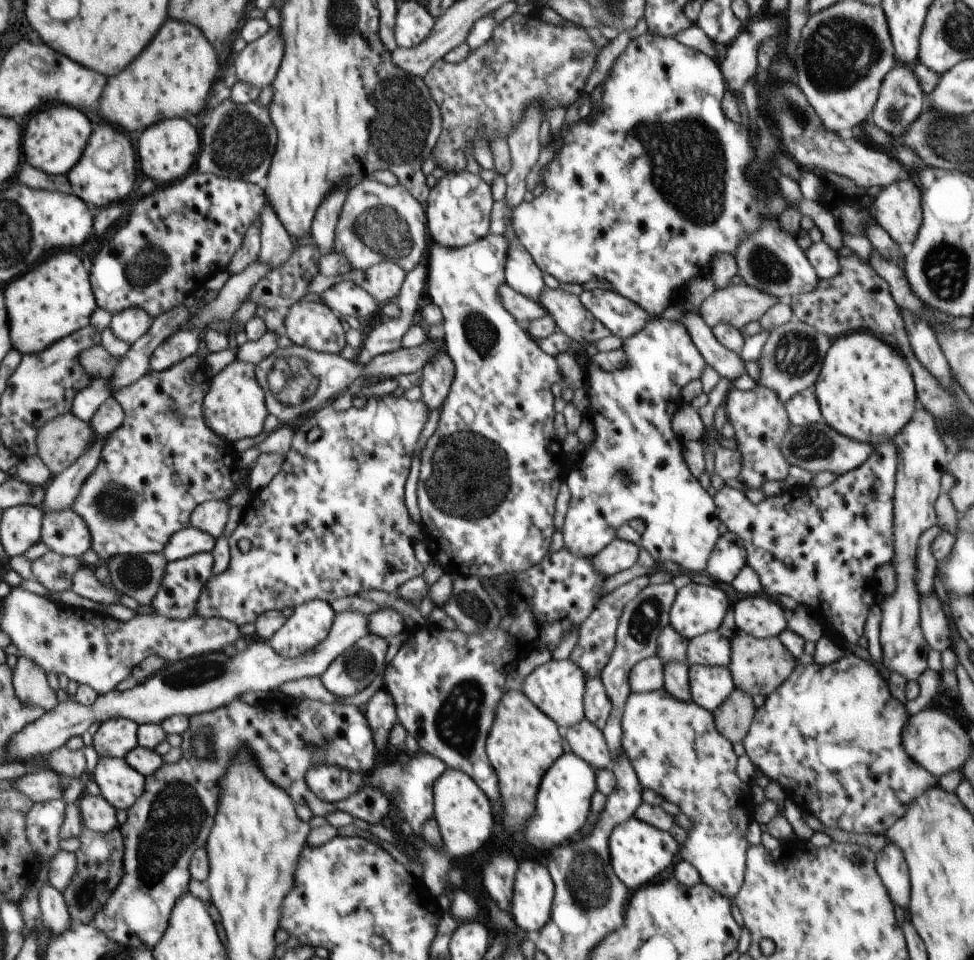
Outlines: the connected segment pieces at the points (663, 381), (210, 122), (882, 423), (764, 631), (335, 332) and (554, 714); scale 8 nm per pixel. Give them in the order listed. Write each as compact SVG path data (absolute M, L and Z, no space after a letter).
M661 317L648 320L638 334L622 339L621 349L626 352L626 366L615 372L598 368L586 357L585 386L588 385L588 388L585 389L588 398L590 396L590 404L598 404L600 408L598 412L594 410L597 408L592 408L594 415L589 418L594 425L595 436L565 481L571 498L561 531L564 547L580 556L597 556L616 539L618 528L634 518L642 519L645 530L640 544L656 564L663 565L669 560L690 572L704 573L708 556L721 536L721 522L713 496L690 473L683 456L683 442L675 437L671 421L684 403L682 388L692 380L699 380L707 364L692 343L686 326L682 326L678 320Z
M224 100L210 108L210 116L205 116L201 125L204 149L198 160L200 164L197 171L230 180L248 181L265 190L268 170L278 143L268 108L258 106L255 100L247 104L234 104L232 100Z
M869 331L849 333L832 341L812 390L818 400L822 420L828 426L842 436L872 444L874 447L880 442L892 441L912 419L918 404L912 372L906 358L897 347L886 344L881 337L876 337Z
M764 594L742 598L732 610L737 630L756 639L778 637L788 629L789 613Z
M299 301L288 310L285 318L283 332L293 344L339 355L347 346L340 319L320 302Z
M551 659L538 666L526 680L522 691L532 703L546 714L560 730L564 731L585 718L583 700L585 699L585 682L587 681L582 668L572 660Z

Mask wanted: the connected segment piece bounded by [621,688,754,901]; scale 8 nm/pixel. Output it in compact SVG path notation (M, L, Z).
M664 688L631 693L624 704L621 728L623 752L628 756L642 788L653 790L664 801L676 804L678 810L693 823L692 828L686 830L687 839L678 846L678 854L698 870L701 883L732 901L745 882L746 852L751 846L747 831L754 815L753 796L737 776L737 756L733 744L716 730L712 713L694 702L676 700Z

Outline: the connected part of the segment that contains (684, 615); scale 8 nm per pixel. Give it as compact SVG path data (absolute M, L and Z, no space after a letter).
M691 583L677 590L669 613L669 626L684 638L694 639L706 632L718 631L730 607L726 594L720 588Z

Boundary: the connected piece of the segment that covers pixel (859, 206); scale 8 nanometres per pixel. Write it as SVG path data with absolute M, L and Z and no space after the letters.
M819 172L819 175L824 183L819 204L832 214L839 230L844 234L848 232L850 236L866 234L866 222L875 222L870 214L875 198L846 176L832 172Z

